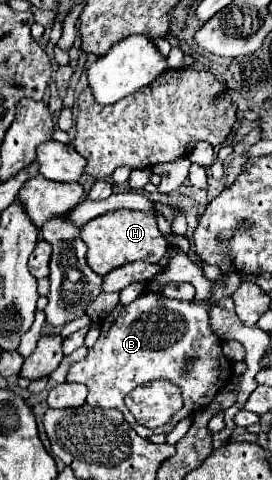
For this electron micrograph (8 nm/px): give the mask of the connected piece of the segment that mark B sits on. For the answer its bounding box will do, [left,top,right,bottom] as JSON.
[67,271,241,437]

